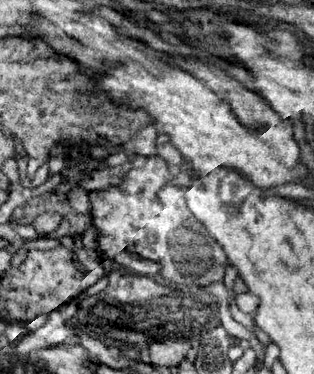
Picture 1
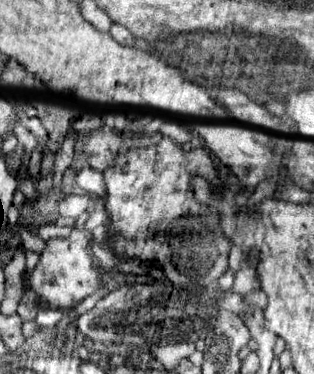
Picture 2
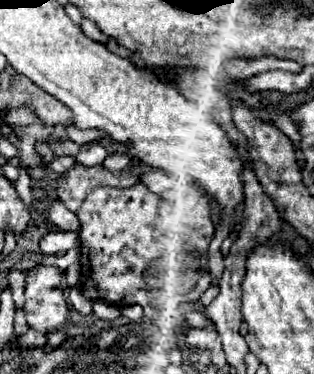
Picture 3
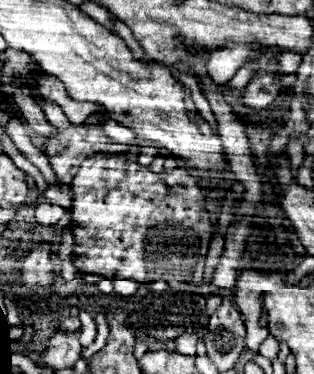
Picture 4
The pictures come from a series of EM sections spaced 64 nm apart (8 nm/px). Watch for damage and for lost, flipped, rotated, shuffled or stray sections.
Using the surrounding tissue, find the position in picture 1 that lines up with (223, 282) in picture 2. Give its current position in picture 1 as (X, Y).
(219, 286)

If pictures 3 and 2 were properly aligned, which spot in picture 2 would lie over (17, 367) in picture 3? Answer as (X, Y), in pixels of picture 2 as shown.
(42, 342)

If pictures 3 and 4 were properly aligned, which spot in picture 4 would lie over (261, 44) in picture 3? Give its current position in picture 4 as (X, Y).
(253, 33)

